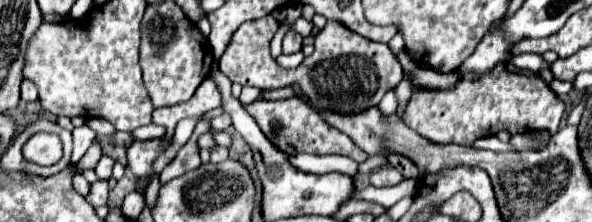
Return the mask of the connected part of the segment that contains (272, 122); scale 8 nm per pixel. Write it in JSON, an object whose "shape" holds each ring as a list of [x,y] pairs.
{"shape":[[[296,96],[286,98],[286,100],[258,98],[258,100],[254,100],[250,104],[242,104],[242,106],[258,122],[258,126],[262,128],[266,138],[290,156],[306,152],[306,154],[342,154],[342,156],[356,160],[358,164],[366,160],[366,154],[344,132],[334,130],[334,126],[328,126],[328,122],[324,122],[324,118],[302,98],[296,98]]]}

